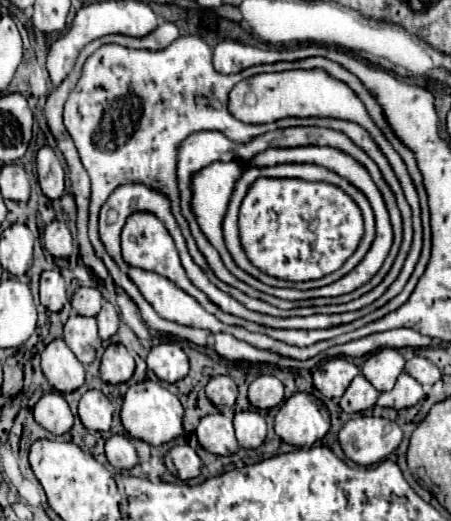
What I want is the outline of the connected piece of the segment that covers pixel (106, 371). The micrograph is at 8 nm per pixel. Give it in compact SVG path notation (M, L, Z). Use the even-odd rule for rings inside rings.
M111 344L101 358L101 380L109 384L127 382L133 376L135 362L123 344Z

